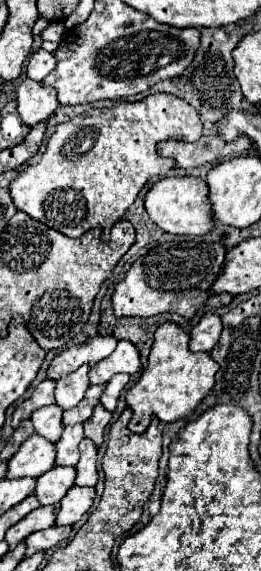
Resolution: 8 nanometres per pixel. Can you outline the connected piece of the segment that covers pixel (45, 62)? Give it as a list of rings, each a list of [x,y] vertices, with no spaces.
[[[38,49],[36,53],[32,53],[28,67],[26,67],[26,75],[34,81],[44,81],[46,75],[50,75],[56,69],[56,59],[52,53]]]

